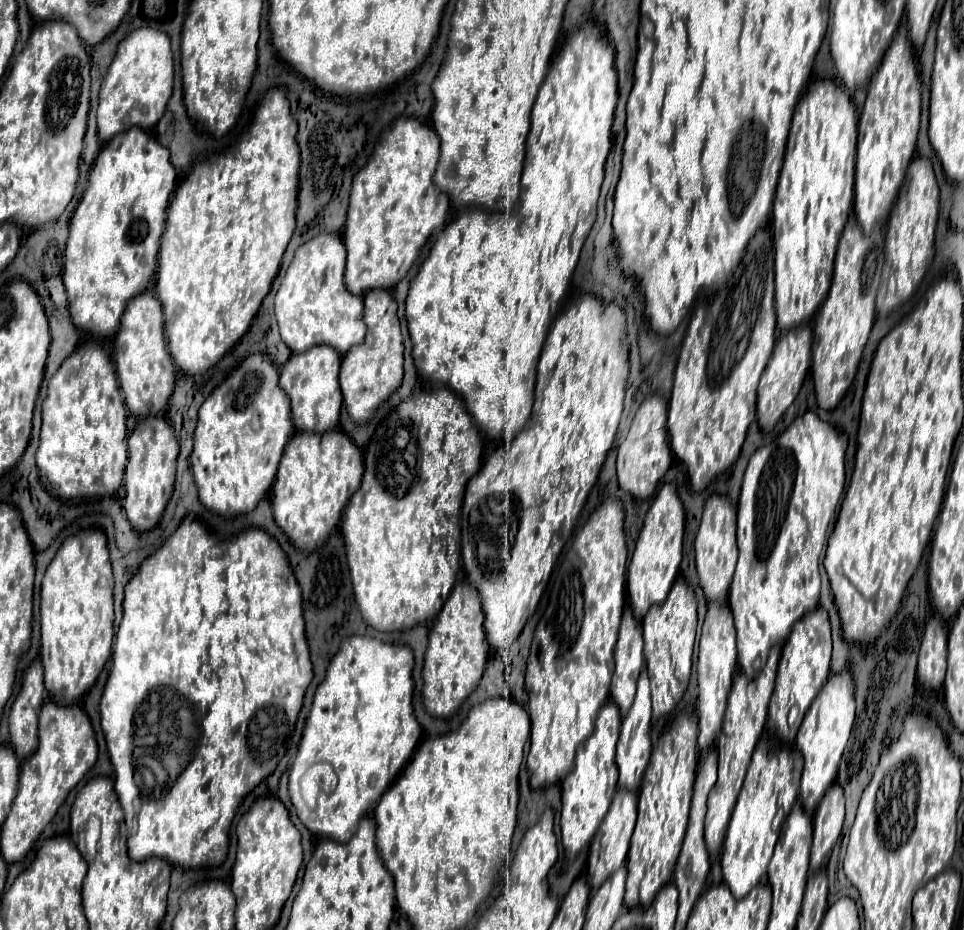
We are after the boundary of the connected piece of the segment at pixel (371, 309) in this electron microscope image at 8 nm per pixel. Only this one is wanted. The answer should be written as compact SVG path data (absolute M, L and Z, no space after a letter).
M370 290L364 294L364 322L368 326L366 340L354 346L344 358L340 368L340 388L344 406L356 424L368 424L374 412L402 386L402 334L396 314L396 300L388 290Z

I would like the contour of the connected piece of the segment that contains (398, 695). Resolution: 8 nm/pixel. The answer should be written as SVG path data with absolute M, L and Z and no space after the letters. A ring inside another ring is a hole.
M350 636L342 642L338 654L332 658L326 678L318 684L314 694L314 704L306 720L306 728L298 746L296 760L290 768L290 798L296 806L300 822L314 834L332 838L338 842L348 842L356 832L360 818L368 816L372 806L380 800L382 792L398 778L400 770L412 758L422 730L412 716L412 650L406 646L392 646L368 636ZM316 762L332 762L338 774L338 788L332 792L320 792L316 808L308 808L306 800L298 798L298 780Z

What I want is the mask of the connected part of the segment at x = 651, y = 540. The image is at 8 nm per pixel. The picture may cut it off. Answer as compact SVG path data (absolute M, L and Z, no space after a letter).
M664 484L646 514L632 562L628 566L628 596L636 620L642 620L644 614L650 610L650 606L664 602L664 598L668 596L668 590L672 588L672 582L676 580L682 562L682 542L684 542L682 502L676 494L674 484Z

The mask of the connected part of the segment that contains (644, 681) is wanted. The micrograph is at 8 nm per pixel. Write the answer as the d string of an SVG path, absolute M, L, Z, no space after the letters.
M642 670L640 680L638 680L638 692L636 692L636 700L628 712L628 716L622 718L622 728L620 728L620 738L618 738L618 750L616 750L616 764L618 764L618 772L620 772L620 780L618 786L638 792L646 766L650 762L650 754L652 754L652 740L650 740L650 714L652 714L652 702L650 702L650 682L648 682L648 674L646 670Z

